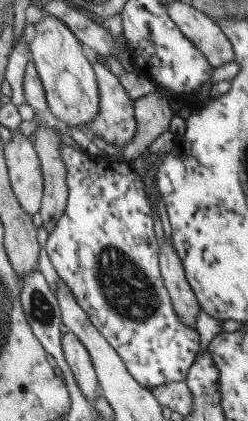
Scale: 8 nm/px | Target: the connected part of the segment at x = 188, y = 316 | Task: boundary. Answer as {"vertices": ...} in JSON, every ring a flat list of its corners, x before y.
{"vertices":[[164,239,162,243,159,244,158,250,158,264,161,279,163,280,164,288,169,294,169,299,174,312,180,317,181,323,190,325,195,329,195,318,199,311,199,304,187,283,180,257,176,254,171,239,170,241]]}

